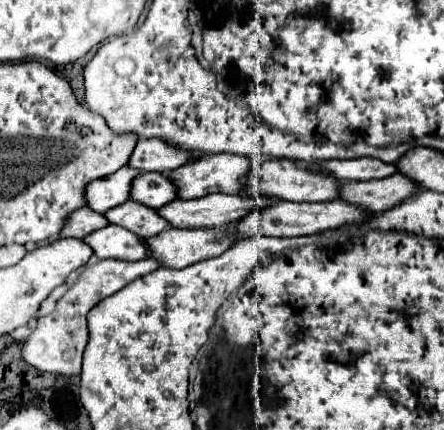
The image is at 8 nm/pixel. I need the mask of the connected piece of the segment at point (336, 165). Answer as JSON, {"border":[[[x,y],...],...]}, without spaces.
{"border":[[[354,158],[354,160],[328,160],[322,164],[340,180],[374,180],[386,178],[398,172],[394,164],[386,164],[378,158]]]}

